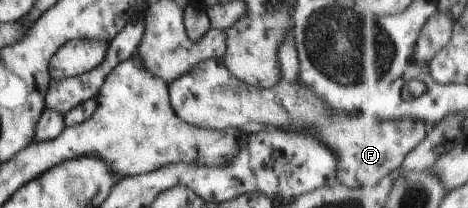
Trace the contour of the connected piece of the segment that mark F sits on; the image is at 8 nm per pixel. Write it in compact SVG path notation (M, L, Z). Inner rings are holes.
M291 32L277 50L277 59L281 72L280 84L276 88L259 89L241 83L226 70L221 58L209 58L197 67L179 76L167 84L169 103L180 120L189 125L200 128L229 131L237 129L248 132L252 128L274 127L283 131L309 133L320 144L329 148L336 157L336 176L340 184L350 184L350 188L358 188L358 180L382 180L387 176L398 174L402 163L414 151L430 131L430 126L424 119L406 117L405 119L377 119L376 117L361 116L360 113L349 115L342 111L328 110L329 106L318 96L313 95L306 81L301 83L299 78L299 64L294 48Z

